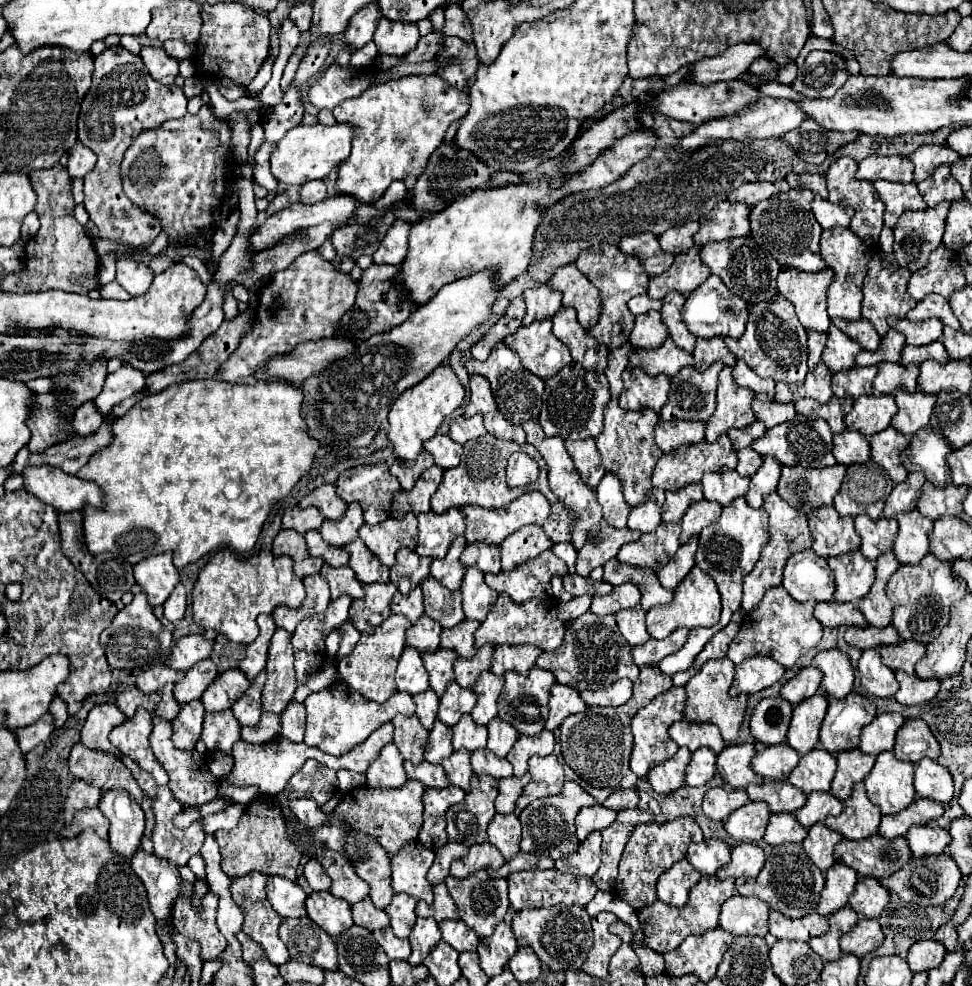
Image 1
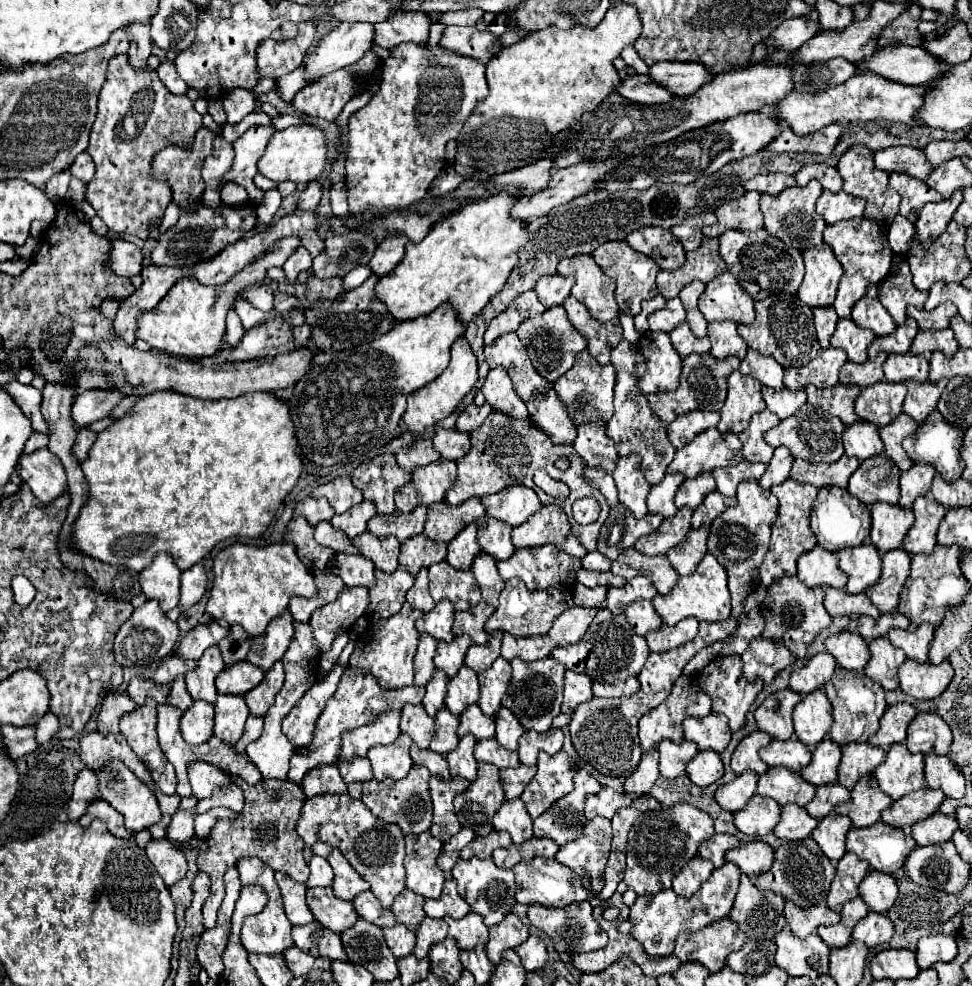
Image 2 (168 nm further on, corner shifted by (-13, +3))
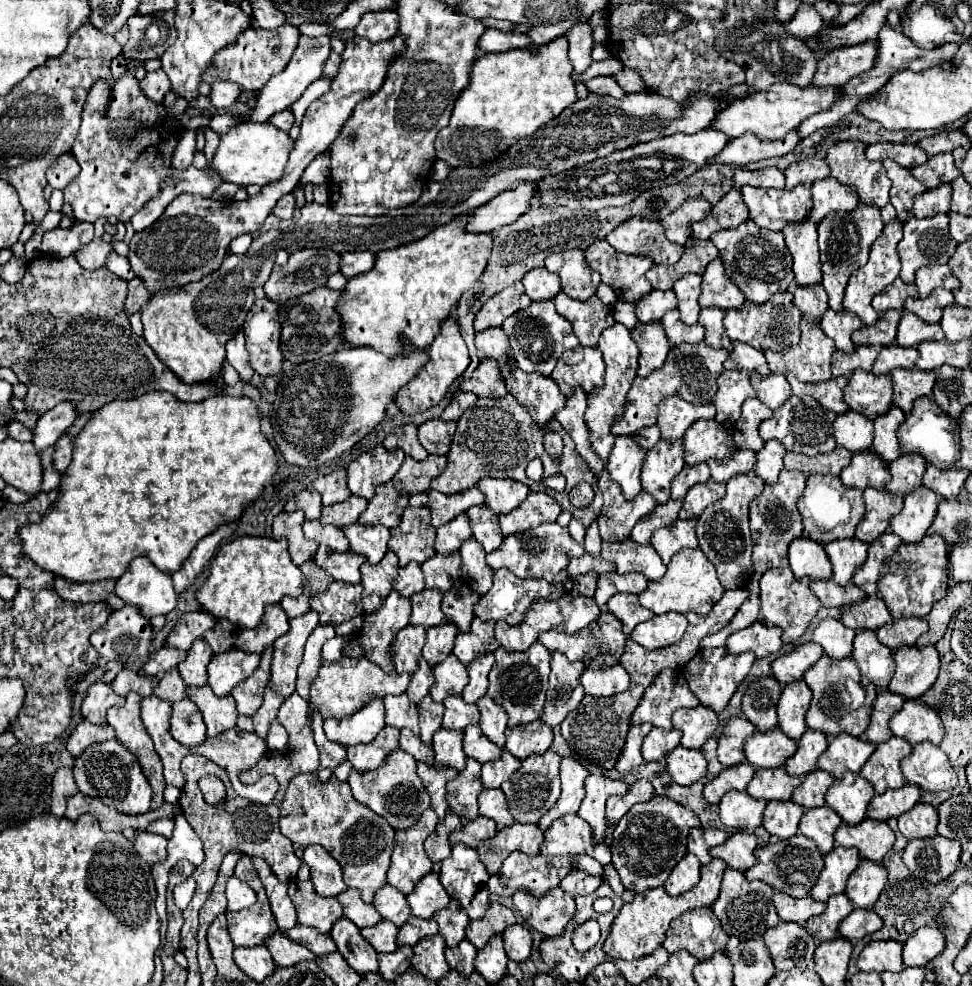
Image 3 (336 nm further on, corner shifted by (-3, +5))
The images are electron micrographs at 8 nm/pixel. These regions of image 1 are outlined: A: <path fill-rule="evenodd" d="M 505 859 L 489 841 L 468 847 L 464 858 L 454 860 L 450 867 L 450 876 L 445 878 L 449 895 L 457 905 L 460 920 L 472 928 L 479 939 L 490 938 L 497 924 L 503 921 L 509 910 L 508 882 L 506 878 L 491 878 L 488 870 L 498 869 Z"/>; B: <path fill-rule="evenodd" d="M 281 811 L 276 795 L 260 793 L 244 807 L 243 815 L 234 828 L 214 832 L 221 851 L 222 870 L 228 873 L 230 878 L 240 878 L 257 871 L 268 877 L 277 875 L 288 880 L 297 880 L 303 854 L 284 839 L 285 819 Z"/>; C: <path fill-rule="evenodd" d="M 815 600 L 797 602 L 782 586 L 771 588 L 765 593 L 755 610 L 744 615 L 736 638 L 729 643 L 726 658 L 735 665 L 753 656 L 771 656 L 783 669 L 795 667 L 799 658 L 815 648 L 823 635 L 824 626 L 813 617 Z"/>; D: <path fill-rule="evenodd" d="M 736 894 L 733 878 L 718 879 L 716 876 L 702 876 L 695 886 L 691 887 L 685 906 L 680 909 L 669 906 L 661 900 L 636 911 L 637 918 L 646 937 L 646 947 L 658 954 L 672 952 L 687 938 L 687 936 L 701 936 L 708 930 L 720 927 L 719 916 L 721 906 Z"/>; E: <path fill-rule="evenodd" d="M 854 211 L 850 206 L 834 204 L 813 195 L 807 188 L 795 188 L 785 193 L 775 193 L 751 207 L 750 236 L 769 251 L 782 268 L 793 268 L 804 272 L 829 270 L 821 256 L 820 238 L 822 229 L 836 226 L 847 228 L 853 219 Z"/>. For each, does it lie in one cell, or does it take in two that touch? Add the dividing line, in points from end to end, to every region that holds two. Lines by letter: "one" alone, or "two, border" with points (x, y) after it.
A: two, border (486, 871), (477, 870), (461, 878), (450, 875)
B: one
C: one
D: one
E: two, border (815, 196), (810, 202), (810, 208), (814, 218), (822, 228)

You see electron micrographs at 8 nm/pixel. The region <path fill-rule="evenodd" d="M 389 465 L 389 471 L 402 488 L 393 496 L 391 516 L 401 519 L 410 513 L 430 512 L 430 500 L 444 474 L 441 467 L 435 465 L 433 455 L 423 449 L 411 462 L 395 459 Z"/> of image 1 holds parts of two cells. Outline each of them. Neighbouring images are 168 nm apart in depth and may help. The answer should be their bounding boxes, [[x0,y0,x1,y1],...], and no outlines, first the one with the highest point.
[[389,449,435,491],[391,466,444,519]]

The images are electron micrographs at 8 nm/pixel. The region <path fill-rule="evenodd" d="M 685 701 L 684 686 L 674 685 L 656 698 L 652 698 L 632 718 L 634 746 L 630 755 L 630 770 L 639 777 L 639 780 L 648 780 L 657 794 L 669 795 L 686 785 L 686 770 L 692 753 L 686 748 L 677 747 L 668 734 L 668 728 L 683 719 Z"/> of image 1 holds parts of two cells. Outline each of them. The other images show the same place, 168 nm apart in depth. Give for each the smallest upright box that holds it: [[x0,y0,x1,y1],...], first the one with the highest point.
[[630,685,686,780],[648,747,692,795]]

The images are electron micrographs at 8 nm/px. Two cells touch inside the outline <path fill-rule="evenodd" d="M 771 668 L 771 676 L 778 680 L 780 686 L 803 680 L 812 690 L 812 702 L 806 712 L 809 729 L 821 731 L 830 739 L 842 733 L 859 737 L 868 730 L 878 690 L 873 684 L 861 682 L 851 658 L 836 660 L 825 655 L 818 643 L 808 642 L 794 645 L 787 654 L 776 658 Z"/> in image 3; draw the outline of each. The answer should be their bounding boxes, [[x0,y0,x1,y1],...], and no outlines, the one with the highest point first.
[[771,643,824,686],[803,654,878,739]]

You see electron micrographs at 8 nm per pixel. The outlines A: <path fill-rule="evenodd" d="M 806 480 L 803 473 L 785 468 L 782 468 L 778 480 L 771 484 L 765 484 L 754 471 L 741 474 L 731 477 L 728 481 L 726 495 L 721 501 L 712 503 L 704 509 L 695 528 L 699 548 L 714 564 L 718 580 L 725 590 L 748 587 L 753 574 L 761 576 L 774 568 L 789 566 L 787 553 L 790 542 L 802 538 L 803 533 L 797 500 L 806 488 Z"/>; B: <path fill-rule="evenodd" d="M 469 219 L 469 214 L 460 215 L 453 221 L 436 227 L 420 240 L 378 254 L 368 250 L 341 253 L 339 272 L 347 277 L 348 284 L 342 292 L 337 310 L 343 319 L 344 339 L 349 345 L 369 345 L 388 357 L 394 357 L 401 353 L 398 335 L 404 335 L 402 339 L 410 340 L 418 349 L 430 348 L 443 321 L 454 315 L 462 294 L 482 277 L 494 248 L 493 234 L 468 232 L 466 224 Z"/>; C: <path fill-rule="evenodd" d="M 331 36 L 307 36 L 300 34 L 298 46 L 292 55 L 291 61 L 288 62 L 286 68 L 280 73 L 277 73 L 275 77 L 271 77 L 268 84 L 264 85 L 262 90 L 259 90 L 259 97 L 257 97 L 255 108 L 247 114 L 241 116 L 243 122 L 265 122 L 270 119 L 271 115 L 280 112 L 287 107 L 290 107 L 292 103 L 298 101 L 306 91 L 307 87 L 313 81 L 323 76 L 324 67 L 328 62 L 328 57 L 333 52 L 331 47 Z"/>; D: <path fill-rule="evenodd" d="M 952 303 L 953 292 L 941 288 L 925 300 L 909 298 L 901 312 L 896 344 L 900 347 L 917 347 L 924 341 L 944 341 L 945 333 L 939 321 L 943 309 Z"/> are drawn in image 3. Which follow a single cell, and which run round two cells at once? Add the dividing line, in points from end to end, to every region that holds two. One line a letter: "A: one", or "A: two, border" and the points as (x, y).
A: two, border (765, 484), (750, 504), (748, 512), (752, 541), (750, 560), (755, 573)
B: two, border (376, 254), (375, 261), (369, 270), (355, 274), (348, 279)
C: one
D: two, border (903, 310), (913, 312), (921, 320), (938, 323)

